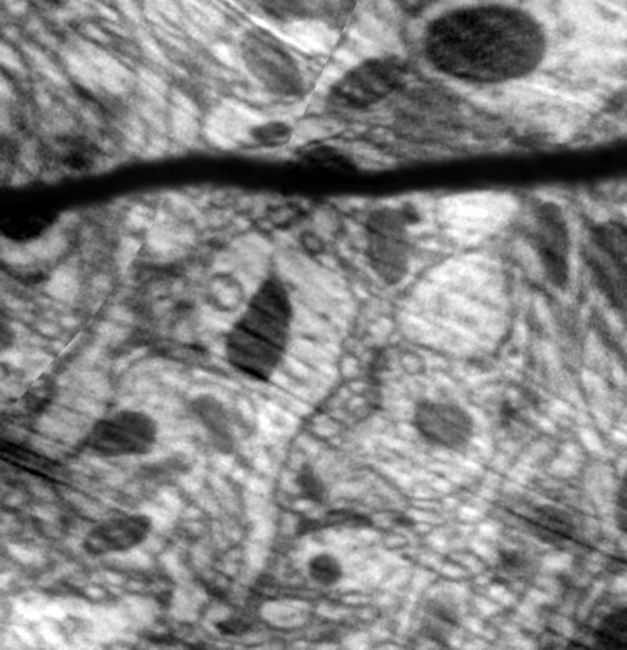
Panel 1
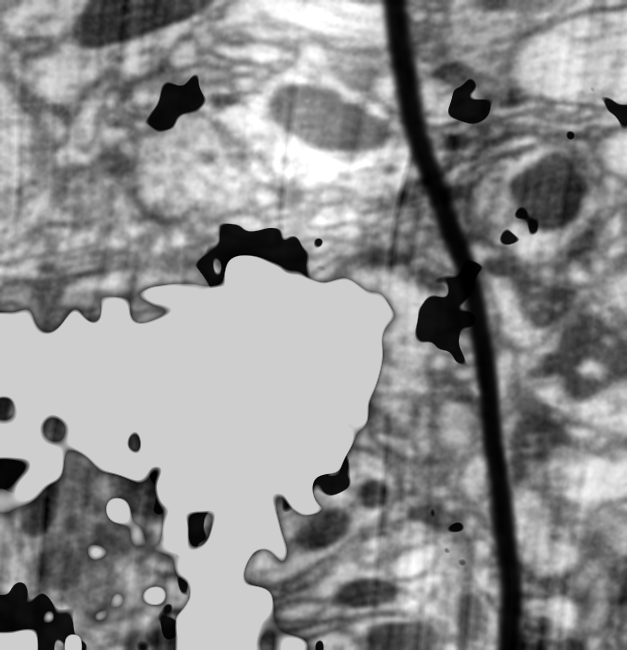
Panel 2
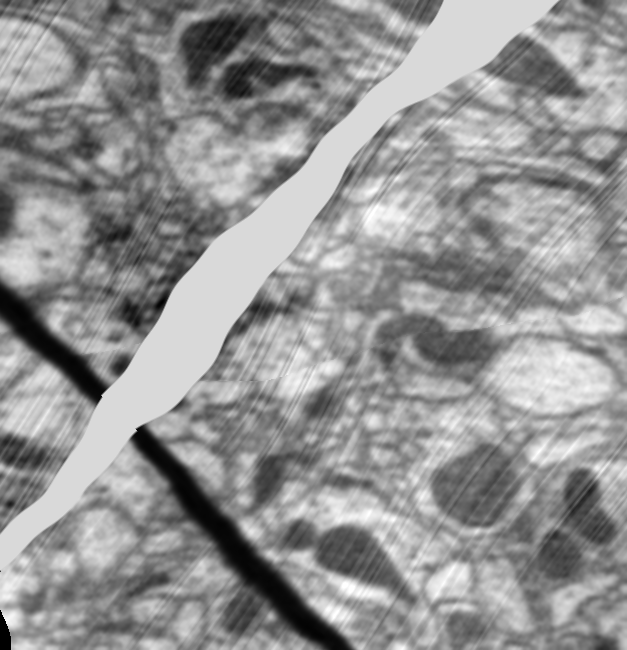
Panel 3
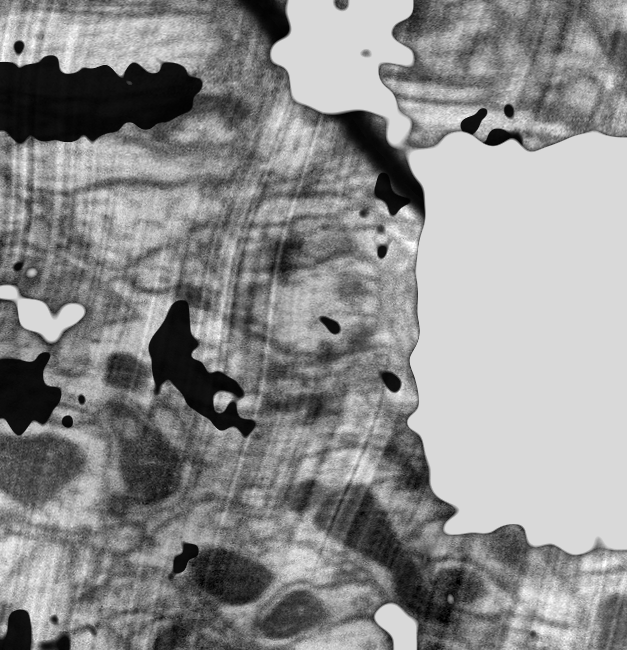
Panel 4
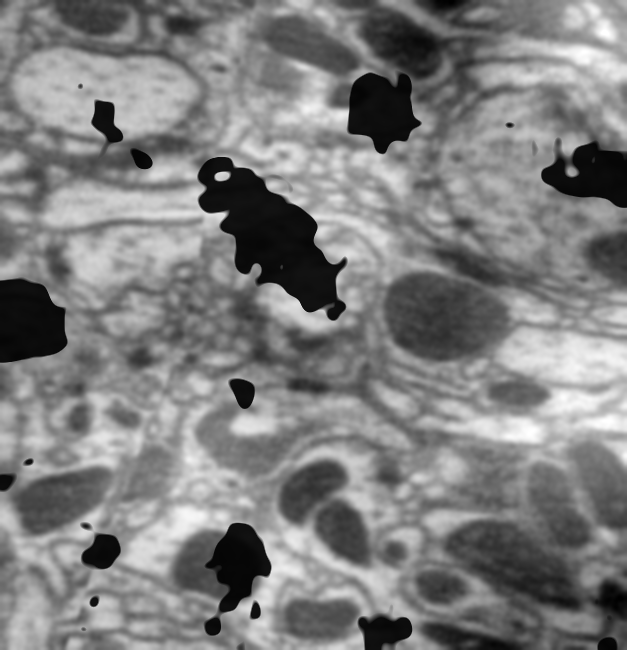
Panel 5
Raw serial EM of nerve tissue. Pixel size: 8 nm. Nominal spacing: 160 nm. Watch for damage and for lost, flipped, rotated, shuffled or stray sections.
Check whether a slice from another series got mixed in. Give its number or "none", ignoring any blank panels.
none

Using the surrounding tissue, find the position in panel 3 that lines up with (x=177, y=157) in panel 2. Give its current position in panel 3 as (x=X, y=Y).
(x=443, y=187)

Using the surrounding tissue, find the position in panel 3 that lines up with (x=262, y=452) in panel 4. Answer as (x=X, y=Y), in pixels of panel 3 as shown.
(x=266, y=491)

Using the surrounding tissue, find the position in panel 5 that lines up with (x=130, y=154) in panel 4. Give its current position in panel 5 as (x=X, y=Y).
(x=109, y=193)

